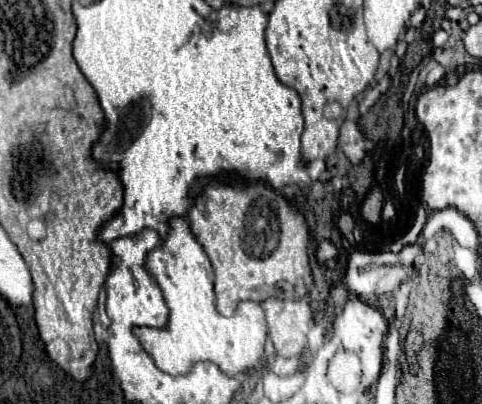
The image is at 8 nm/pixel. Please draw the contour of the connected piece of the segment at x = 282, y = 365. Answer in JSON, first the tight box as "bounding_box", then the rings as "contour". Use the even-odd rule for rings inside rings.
{"bounding_box":[135,217,289,375],"contour":[[[185,217],[169,219],[167,237],[157,249],[147,253],[145,267],[163,291],[169,321],[165,327],[135,327],[135,337],[161,371],[169,375],[187,375],[195,363],[211,361],[225,375],[237,375],[259,367],[261,357],[265,361],[278,363],[279,371],[289,370],[289,360],[279,358],[277,354],[274,356],[277,350],[269,336],[267,339],[267,323],[261,305],[263,301],[249,299],[239,303],[233,317],[223,317],[215,309],[213,267],[199,241],[191,235]],[[265,341],[266,347],[273,348],[265,349],[263,356]]]}

